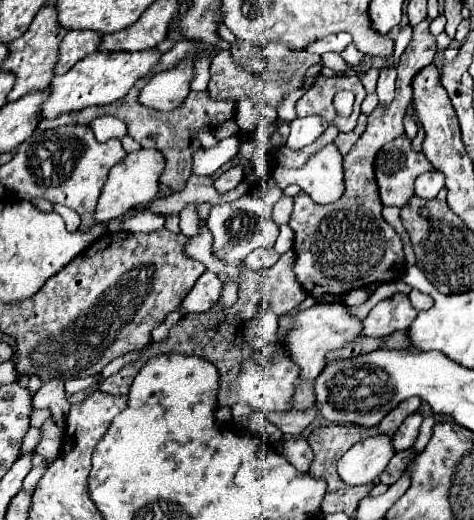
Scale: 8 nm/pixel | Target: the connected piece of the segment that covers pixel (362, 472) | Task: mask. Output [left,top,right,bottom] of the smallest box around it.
[337,435,395,487]

